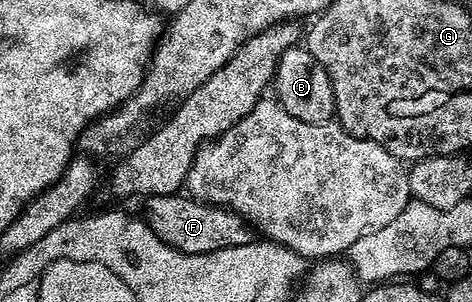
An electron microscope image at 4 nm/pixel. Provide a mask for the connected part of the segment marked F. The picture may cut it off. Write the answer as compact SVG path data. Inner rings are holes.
M180 192L146 197L143 205L143 220L147 227L151 227L151 231L155 231L159 239L163 239L163 243L184 253L210 253L236 245L254 244L253 226L238 213L232 213L230 209L221 209L217 205L207 204L206 201L196 201L194 197L182 195Z

